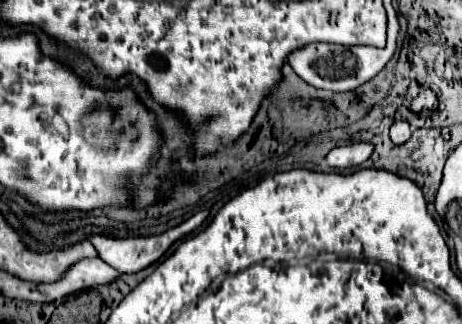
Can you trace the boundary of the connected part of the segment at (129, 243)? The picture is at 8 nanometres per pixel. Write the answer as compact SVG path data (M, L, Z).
M200 211L194 215L194 217L190 217L188 221L184 221L184 223L180 223L178 227L174 227L174 229L170 229L170 231L166 231L166 233L162 233L162 235L158 235L158 237L136 237L136 239L114 239L114 237L106 237L106 235L94 235L92 237L92 245L96 247L96 251L100 253L100 259L102 261L106 261L108 265L112 265L114 269L118 269L118 271L122 271L122 273L138 273L138 271L142 271L142 269L146 269L146 267L150 267L152 263L156 263L170 247L172 247L172 243L174 241L178 241L178 239L182 239L184 235L188 235L188 233L192 233L194 229L198 229L204 221L206 221L206 217L208 217L209 211Z

